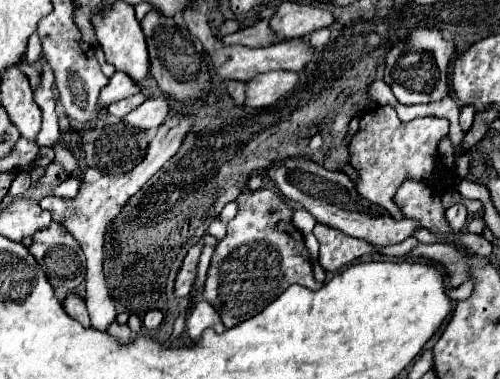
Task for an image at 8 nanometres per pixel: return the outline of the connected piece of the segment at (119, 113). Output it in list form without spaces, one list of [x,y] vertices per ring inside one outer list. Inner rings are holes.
[[[138,93],[138,95],[132,95],[132,97],[126,97],[122,101],[116,101],[112,105],[108,105],[108,115],[116,117],[116,119],[122,119],[126,113],[130,113],[134,107],[138,107],[142,101],[146,101],[146,95]]]

